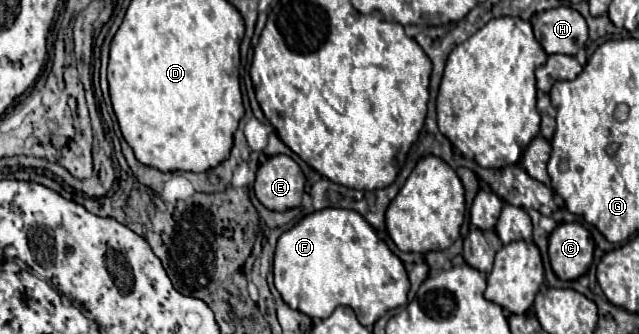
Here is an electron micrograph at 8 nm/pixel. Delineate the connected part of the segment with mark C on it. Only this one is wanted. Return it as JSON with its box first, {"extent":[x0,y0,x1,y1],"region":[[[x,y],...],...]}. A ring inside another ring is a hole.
{"extent":[548,223,594,281],"region":[[[560,223],[550,233],[548,253],[556,277],[572,281],[588,271],[594,257],[594,241],[582,223]]]}

